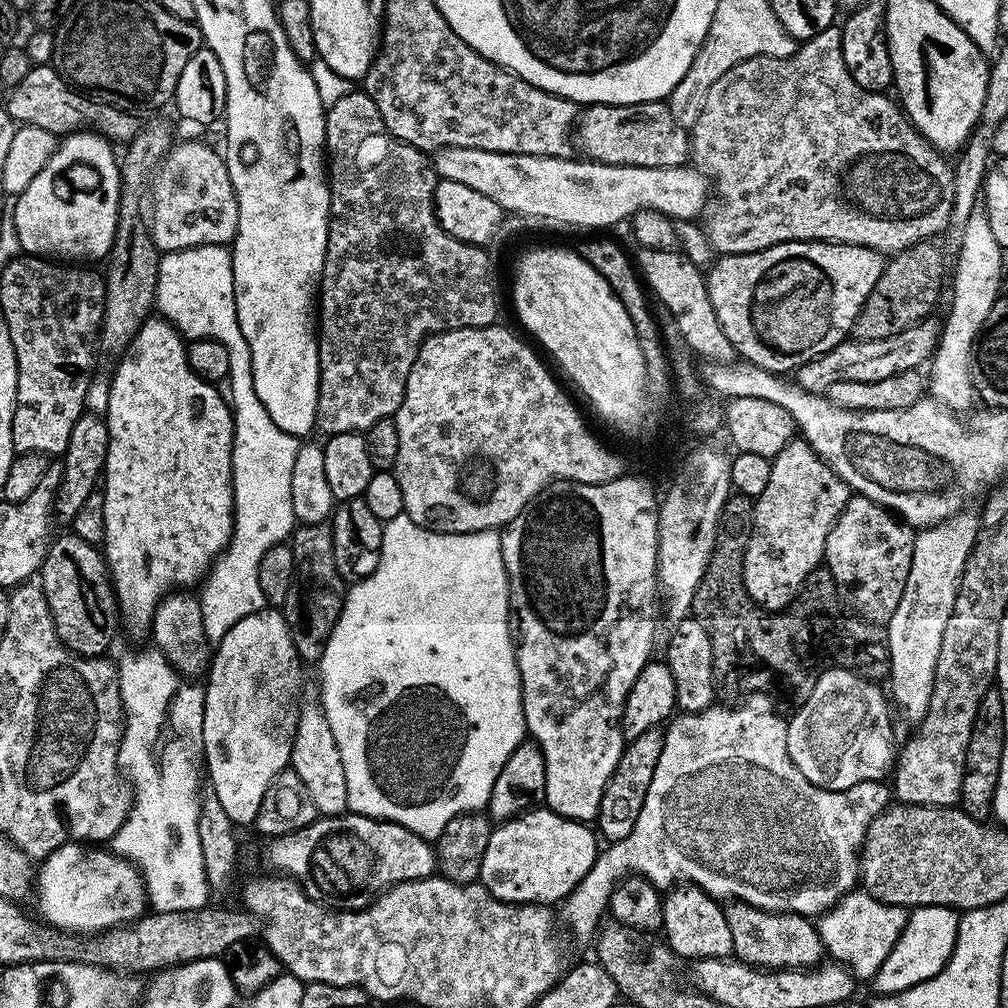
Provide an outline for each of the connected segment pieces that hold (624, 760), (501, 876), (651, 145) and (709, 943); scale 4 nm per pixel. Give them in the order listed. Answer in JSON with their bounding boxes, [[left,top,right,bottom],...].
[[594,728,664,841],[479,806,598,905],[574,103,690,166],[662,882,733,962]]

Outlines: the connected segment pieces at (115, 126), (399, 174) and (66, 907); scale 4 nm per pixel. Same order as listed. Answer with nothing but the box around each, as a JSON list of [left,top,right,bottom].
[[7,64,138,142],[316,90,500,436],[34,842,146,933]]

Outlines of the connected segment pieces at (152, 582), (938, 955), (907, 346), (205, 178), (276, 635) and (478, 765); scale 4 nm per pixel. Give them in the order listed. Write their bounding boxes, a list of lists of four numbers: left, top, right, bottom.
[[102,318,234,633],[875,905,961,996],[794,316,941,394],[150,139,238,253],[202,610,302,826],[318,515,526,842]]

